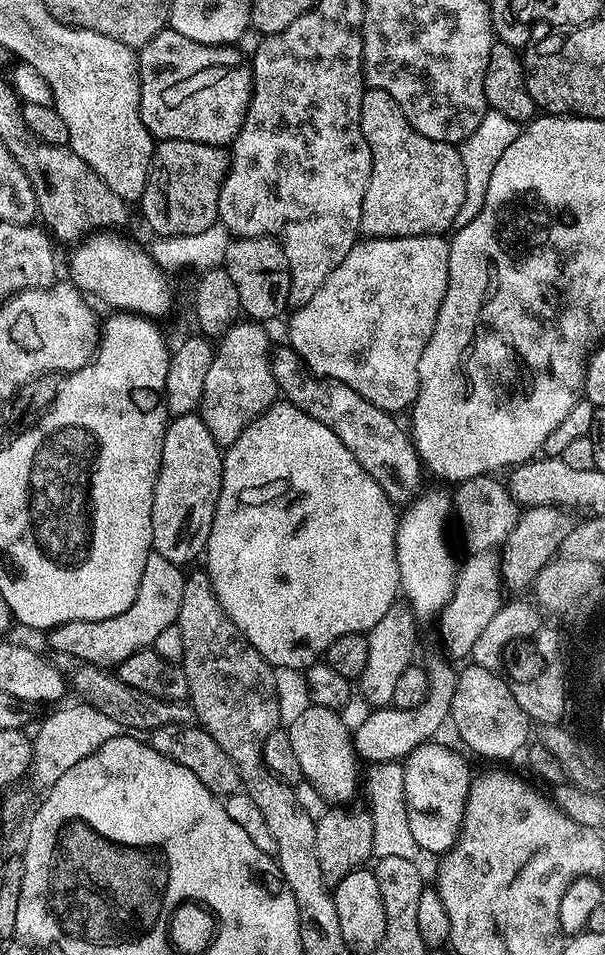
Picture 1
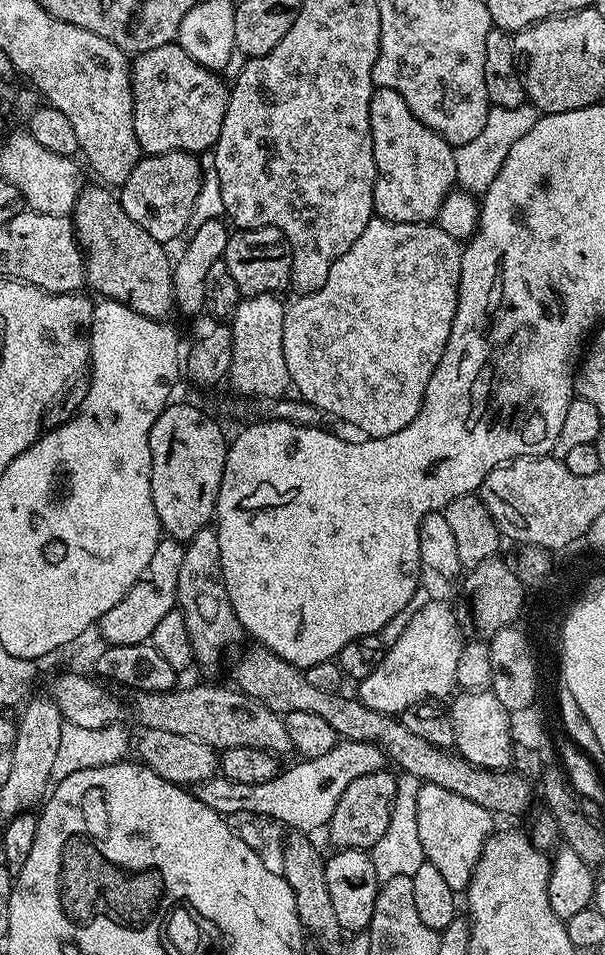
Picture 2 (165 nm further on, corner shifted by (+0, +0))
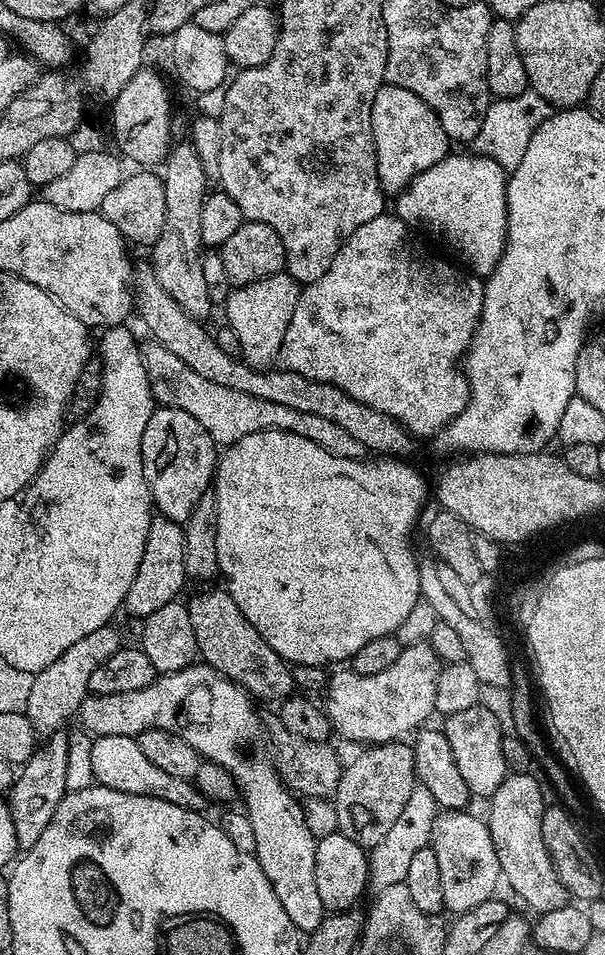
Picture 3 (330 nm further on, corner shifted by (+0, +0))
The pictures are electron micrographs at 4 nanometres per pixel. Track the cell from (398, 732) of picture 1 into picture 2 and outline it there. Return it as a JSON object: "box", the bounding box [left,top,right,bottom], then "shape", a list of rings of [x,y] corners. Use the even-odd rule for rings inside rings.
{"box":[194,739,385,834],"shape":[[[341,739],[326,754],[318,758],[300,758],[297,764],[285,767],[270,782],[230,782],[219,774],[206,782],[195,785],[194,791],[198,802],[206,802],[210,810],[222,817],[230,814],[258,814],[269,821],[277,820],[280,824],[292,828],[296,834],[313,834],[323,829],[334,814],[334,806],[338,806],[338,798],[342,798],[342,790],[354,782],[354,778],[362,778],[362,774],[374,774],[385,767],[384,749],[370,741],[354,741]]]}

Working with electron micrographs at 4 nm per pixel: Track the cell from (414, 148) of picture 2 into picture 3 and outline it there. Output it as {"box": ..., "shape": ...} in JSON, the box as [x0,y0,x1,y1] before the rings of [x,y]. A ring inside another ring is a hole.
{"box":[370,83,450,194],"shape":[[[383,83],[374,94],[374,102],[370,110],[370,126],[374,130],[374,146],[378,162],[378,178],[385,194],[399,194],[411,184],[412,179],[442,162],[450,154],[450,141],[446,130],[442,130],[442,122],[438,122],[438,114],[418,98],[418,94],[410,90],[402,90],[402,86]]]}

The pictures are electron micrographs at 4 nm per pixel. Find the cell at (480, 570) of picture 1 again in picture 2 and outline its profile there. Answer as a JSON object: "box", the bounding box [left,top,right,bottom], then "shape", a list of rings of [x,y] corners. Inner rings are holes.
{"box":[358,599,465,714],"shape":[[[429,599],[428,604],[410,618],[400,637],[387,645],[378,670],[374,670],[370,678],[359,681],[358,699],[372,711],[399,714],[423,700],[451,697],[456,688],[458,658],[465,643],[453,605]]]}

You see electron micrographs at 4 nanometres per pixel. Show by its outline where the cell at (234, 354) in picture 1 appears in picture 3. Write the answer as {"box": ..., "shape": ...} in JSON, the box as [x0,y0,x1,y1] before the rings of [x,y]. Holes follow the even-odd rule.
{"box":[226,271,301,370],"shape":[[[283,271],[229,291],[226,324],[234,330],[234,334],[238,334],[240,356],[249,368],[267,370],[281,359],[282,342],[286,338],[286,329],[290,327],[290,318],[294,318],[294,306],[298,306],[301,287],[293,276]]]}

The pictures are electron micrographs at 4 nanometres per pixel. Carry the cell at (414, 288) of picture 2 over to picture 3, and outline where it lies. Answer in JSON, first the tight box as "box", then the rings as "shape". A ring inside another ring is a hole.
{"box":[282,214,484,437],"shape":[[[385,214],[378,218],[370,218],[363,226],[358,226],[350,238],[334,254],[334,262],[330,262],[330,270],[318,278],[318,282],[310,282],[300,289],[298,306],[294,306],[294,318],[290,318],[290,327],[286,329],[286,338],[282,342],[282,364],[287,371],[294,374],[302,374],[302,378],[317,380],[320,384],[333,384],[341,388],[350,398],[394,418],[403,428],[407,428],[413,437],[435,437],[468,405],[468,380],[464,377],[461,364],[465,352],[467,352],[472,335],[482,314],[482,302],[484,301],[484,280],[465,270],[463,267],[455,268],[448,260],[427,252],[418,241],[412,237],[413,229],[405,224],[395,214]]]}

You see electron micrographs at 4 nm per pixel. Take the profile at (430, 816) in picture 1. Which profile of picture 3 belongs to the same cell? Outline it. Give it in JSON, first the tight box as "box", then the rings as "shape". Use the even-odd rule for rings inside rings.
{"box":[430,810,502,914],"shape":[[[444,810],[434,822],[430,847],[438,854],[438,871],[442,877],[442,898],[444,907],[452,914],[466,910],[474,910],[474,906],[482,906],[482,902],[493,899],[497,895],[496,887],[502,884],[502,873],[498,854],[494,850],[494,838],[490,838],[490,830],[483,819],[471,816],[468,810]]]}

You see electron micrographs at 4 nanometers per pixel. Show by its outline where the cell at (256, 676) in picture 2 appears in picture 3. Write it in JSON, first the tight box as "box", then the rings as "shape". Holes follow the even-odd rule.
{"box":[186,586,296,704],"shape":[[[216,586],[207,587],[210,589],[196,593],[186,602],[190,622],[194,627],[197,653],[203,663],[210,665],[216,672],[222,673],[236,684],[240,684],[257,701],[268,700],[274,704],[289,698],[296,690],[291,665],[278,655],[277,651],[262,638],[262,634],[258,633],[254,626],[250,625],[250,620],[238,609],[238,604],[234,602],[227,589],[212,587]]]}

